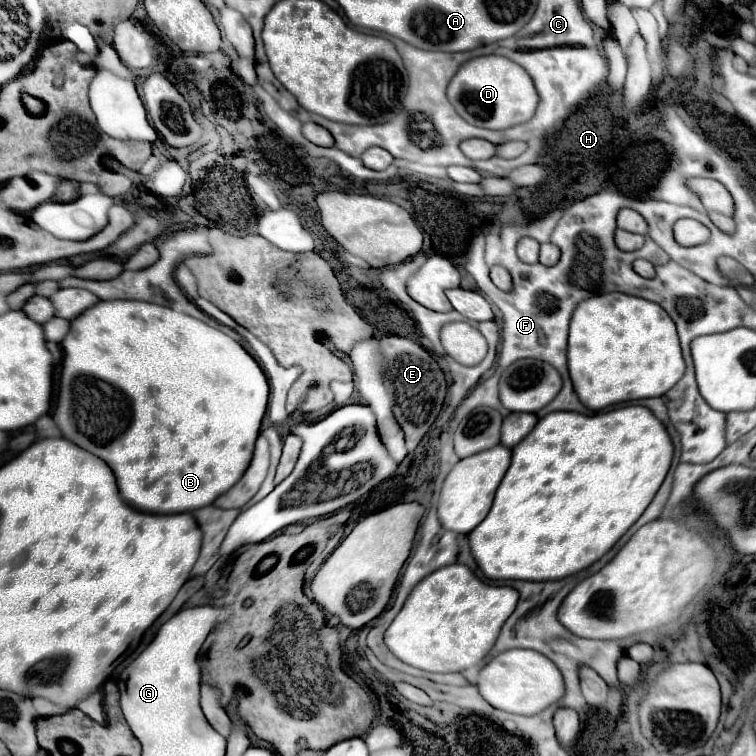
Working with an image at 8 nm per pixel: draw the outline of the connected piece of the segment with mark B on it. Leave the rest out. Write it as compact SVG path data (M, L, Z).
M102 300L72 320L70 332L62 340L62 350L64 350L62 380L60 380L60 398L58 398L58 408L54 412L54 422L56 426L60 426L64 438L72 440L80 448L102 458L112 468L120 488L120 496L128 506L154 514L194 512L202 506L214 504L214 500L222 496L226 490L230 490L250 466L254 454L254 442L258 438L260 424L268 404L268 382L260 366L254 362L254 358L224 332L166 306L140 300L110 300L110 302Z

